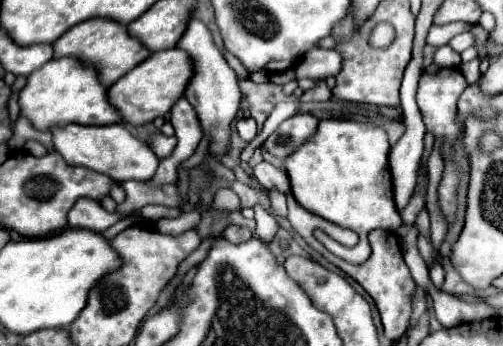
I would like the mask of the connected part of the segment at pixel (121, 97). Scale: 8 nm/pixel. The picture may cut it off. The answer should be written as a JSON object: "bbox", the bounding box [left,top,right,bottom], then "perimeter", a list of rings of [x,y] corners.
{"bbox":[108,49,192,125],"perimeter":[[[168,49],[152,53],[146,61],[130,69],[126,75],[122,75],[110,89],[108,89],[108,101],[114,105],[122,117],[122,123],[128,125],[146,125],[152,123],[156,117],[168,115],[176,99],[184,93],[188,81],[192,77],[192,61],[190,57],[180,49]]]}

